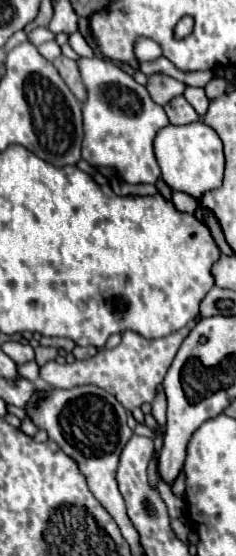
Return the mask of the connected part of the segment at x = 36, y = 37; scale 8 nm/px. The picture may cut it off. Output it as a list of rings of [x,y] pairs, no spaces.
[[[37,27],[37,29],[33,29],[31,33],[27,33],[27,39],[29,39],[35,47],[39,47],[41,43],[51,41],[51,39],[53,39],[53,33],[47,31],[47,29],[43,29],[43,27]]]

